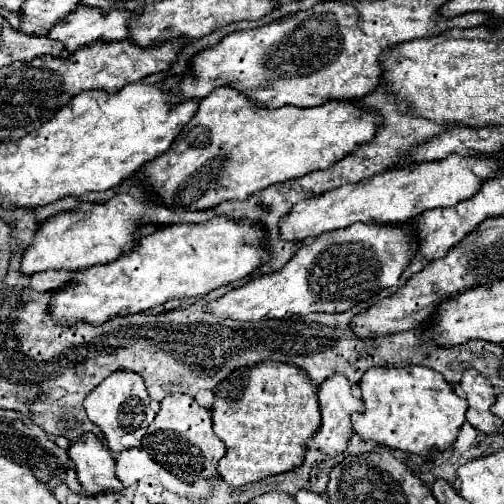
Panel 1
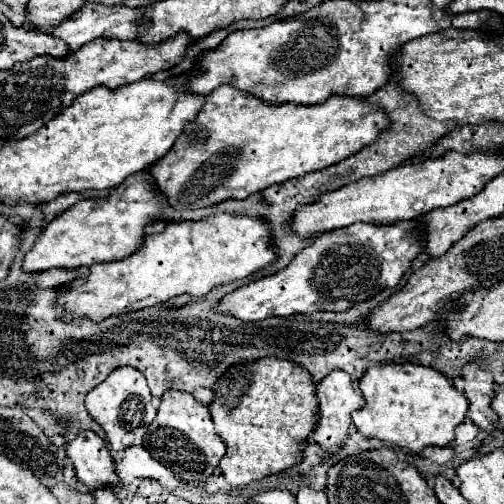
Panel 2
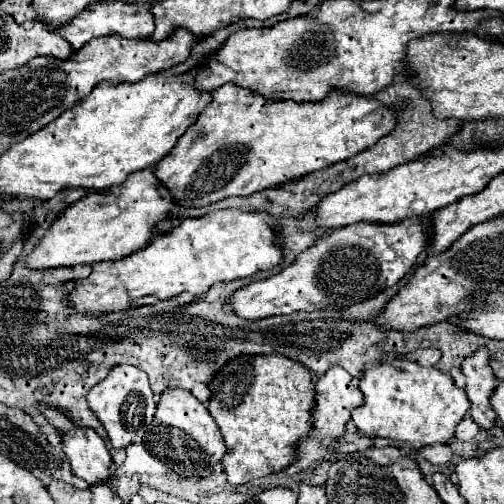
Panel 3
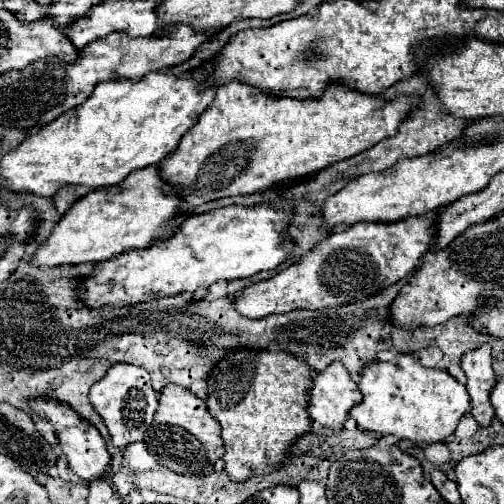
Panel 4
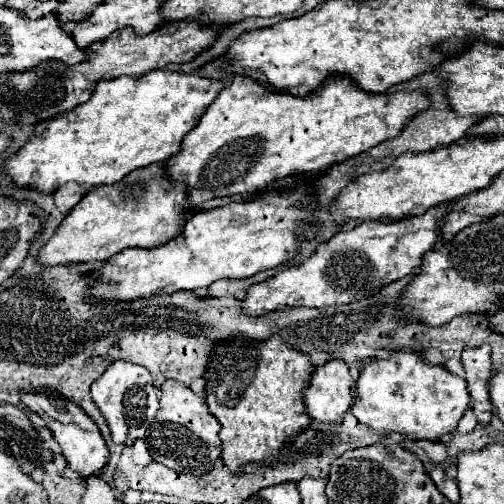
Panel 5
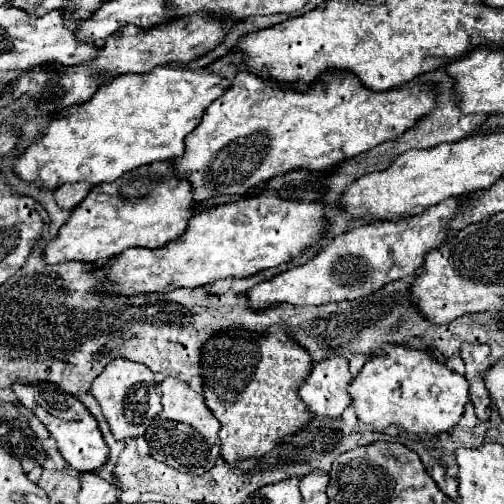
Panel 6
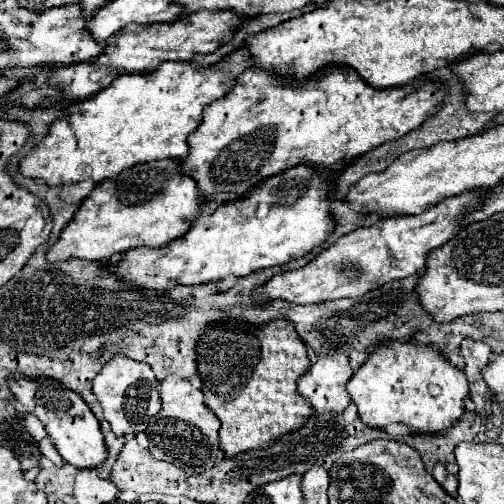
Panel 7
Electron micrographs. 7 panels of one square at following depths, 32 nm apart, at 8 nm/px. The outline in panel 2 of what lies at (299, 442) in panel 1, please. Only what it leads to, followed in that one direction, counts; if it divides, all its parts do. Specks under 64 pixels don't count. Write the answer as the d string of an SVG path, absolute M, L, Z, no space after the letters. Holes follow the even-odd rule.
M260 358L256 362L232 366L212 388L214 402L210 404L210 414L214 420L216 434L226 444L226 454L220 460L218 468L230 486L244 486L252 480L266 478L270 474L284 472L300 462L302 442L310 436L318 422L318 398L312 376L306 368L298 364L288 364L286 360Z

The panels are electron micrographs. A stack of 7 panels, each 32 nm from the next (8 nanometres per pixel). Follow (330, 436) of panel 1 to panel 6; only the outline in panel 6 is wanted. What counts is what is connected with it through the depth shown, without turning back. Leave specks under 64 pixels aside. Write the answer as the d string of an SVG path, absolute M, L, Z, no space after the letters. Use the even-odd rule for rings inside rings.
M334 356L314 364L312 374L300 386L300 398L308 406L308 412L316 418L340 418L342 412L352 404L348 384L352 374L348 360Z

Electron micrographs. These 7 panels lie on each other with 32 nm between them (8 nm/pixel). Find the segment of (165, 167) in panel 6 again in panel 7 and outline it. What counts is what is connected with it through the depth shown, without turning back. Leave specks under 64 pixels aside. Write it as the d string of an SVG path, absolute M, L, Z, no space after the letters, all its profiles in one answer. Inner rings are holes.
M156 160L152 164L138 164L136 168L130 168L128 172L120 174L116 180L98 184L80 204L72 220L62 228L60 238L50 244L48 248L48 260L60 262L68 258L82 258L82 260L96 260L104 262L120 252L126 252L128 248L136 246L148 246L148 248L160 248L178 236L184 236L188 232L188 220L196 218L200 212L200 200L196 192L196 182L184 174L180 174L180 162L178 160Z

